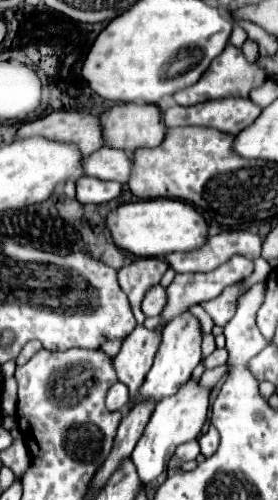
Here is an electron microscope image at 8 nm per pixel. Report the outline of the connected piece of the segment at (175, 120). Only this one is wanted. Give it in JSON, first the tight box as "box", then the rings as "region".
{"box":[163,97,261,135],"region":[[[229,97],[229,99],[205,101],[193,107],[173,105],[163,111],[163,119],[167,127],[201,125],[201,127],[213,127],[217,131],[235,135],[241,129],[245,129],[245,125],[249,125],[259,113],[261,107],[253,105],[251,99]]]}

